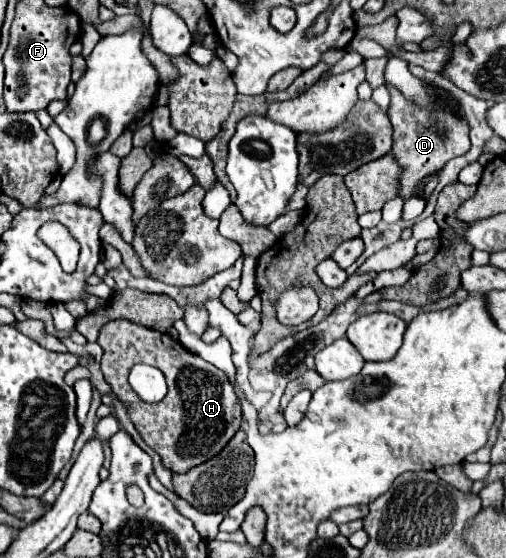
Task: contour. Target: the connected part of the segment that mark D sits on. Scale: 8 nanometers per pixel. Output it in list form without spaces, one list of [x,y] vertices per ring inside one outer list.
[[[385,84],[391,92],[391,104],[389,104],[389,120],[393,124],[393,158],[403,168],[403,174],[399,176],[399,196],[411,198],[419,196],[425,198],[425,188],[421,182],[441,170],[451,158],[463,156],[469,150],[469,124],[463,114],[449,114],[449,110],[425,110],[423,106],[417,106],[401,92],[389,84]]]

